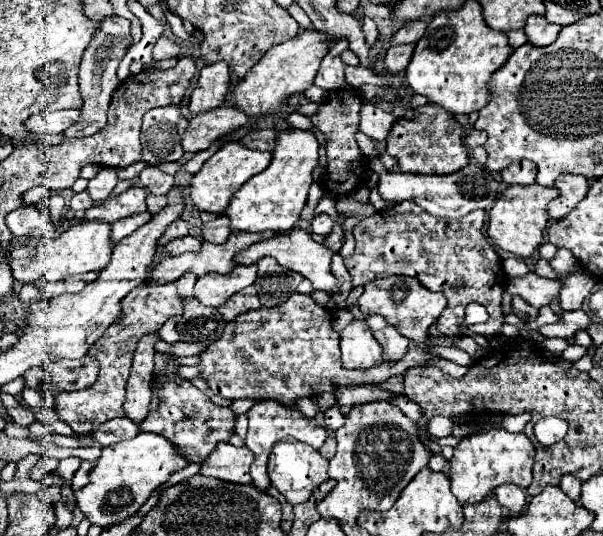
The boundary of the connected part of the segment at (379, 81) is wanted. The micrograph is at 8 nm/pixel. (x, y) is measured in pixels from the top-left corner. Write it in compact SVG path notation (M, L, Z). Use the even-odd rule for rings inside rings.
M345 64L345 80L351 87L358 88L363 84L372 84L380 87L390 86L385 75L373 73L370 69L360 65L350 66Z

